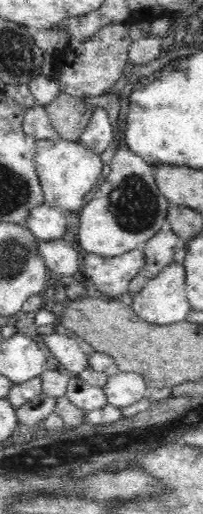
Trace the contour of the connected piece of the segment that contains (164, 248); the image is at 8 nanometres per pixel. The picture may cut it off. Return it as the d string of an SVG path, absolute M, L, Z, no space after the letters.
M166 221L161 231L156 233L143 248L146 263L130 282L127 292L132 296L140 293L147 281L156 277L167 265L174 262L174 253L187 244L172 231L171 225Z

